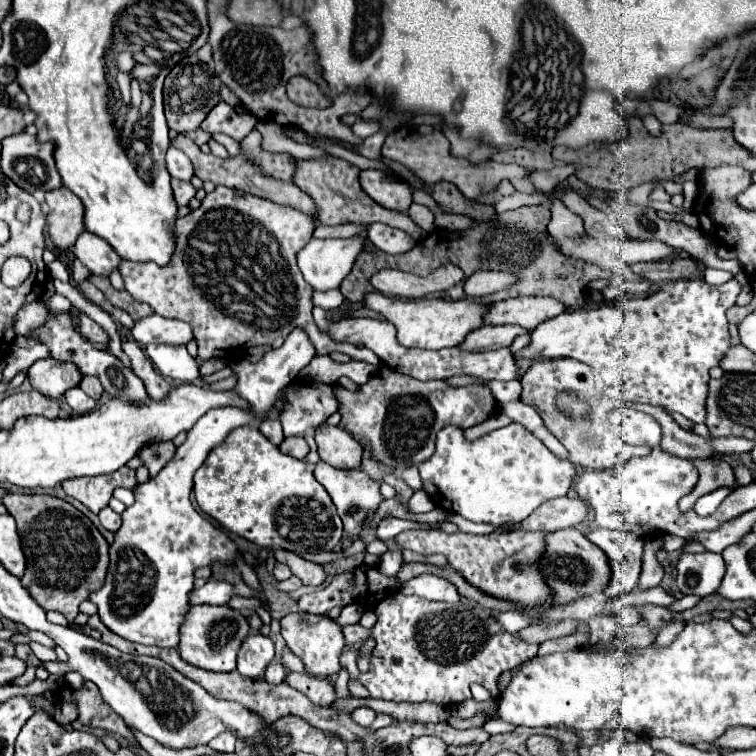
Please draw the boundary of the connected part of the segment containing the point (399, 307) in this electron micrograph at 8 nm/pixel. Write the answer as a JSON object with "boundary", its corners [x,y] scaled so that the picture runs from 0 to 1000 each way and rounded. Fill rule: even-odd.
{"boundary":[[[503,386],[481,389],[479,397],[481,407],[495,410],[505,415],[516,429],[524,431],[524,450],[537,460],[598,460],[606,458],[614,444],[624,434],[635,434],[635,421],[643,413],[638,402],[627,402],[619,397],[569,397],[569,394],[553,394],[553,397],[534,397],[521,392],[508,392]]]}

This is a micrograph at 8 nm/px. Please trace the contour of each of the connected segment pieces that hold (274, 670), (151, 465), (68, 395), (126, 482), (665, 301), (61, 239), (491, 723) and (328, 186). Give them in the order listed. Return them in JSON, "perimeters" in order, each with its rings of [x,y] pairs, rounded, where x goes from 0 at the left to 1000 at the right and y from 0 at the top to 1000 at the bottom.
{"perimeters":[[[[360,876],[349,889],[349,899],[354,899],[354,905],[370,905],[376,899],[376,894],[378,894],[378,889],[370,876]]],[[[222,582],[222,587],[198,587],[196,593],[190,593],[190,598],[183,598],[183,606],[196,619],[198,632],[204,632],[228,608],[230,601],[233,590],[228,582]]],[[[103,511],[93,513],[90,519],[85,519],[85,529],[103,548],[111,548],[111,545],[119,545],[122,540],[127,540],[127,529],[119,526],[119,524],[114,524]]],[[[164,616],[156,624],[148,624],[143,630],[124,630],[124,632],[116,630],[116,632],[106,632],[106,635],[87,635],[82,640],[82,646],[90,656],[106,661],[124,680],[130,680],[138,669],[143,669],[143,661],[148,659],[148,648],[156,643],[177,646],[180,643],[177,622]]],[[[968,368],[966,373],[955,378],[937,378],[931,370],[897,370],[884,373],[876,378],[868,389],[857,394],[833,394],[833,397],[816,397],[800,399],[790,407],[767,410],[751,410],[743,413],[735,421],[728,421],[717,426],[709,437],[701,439],[701,455],[690,460],[683,471],[685,474],[759,474],[772,481],[778,481],[791,495],[804,497],[804,511],[820,516],[823,529],[817,526],[795,528],[795,545],[810,540],[804,545],[804,566],[807,574],[817,577],[810,569],[807,548],[817,540],[831,540],[825,532],[852,532],[865,537],[878,537],[886,545],[899,545],[910,556],[926,561],[934,556],[934,526],[937,526],[937,503],[939,503],[939,487],[952,484],[955,471],[960,471],[966,460],[966,439],[963,439],[963,423],[960,410],[974,402],[974,392],[979,389],[979,373]]],[[[77,249],[69,254],[61,254],[61,270],[63,270],[63,312],[69,315],[71,325],[77,331],[93,328],[103,310],[111,307],[111,272],[101,257],[95,257],[90,249]]],[[[648,951],[639,959],[639,964],[648,972],[676,968],[680,963],[683,963],[680,959],[659,951]]],[[[423,209],[423,212],[413,212],[407,217],[405,225],[405,212],[394,212],[394,225],[392,225],[392,246],[399,249],[405,257],[413,259],[413,265],[421,272],[421,288],[426,296],[431,299],[444,299],[444,296],[492,296],[492,294],[505,294],[521,302],[534,304],[537,310],[542,310],[550,317],[561,317],[563,307],[545,294],[545,288],[540,283],[532,280],[521,280],[513,275],[505,275],[503,270],[492,267],[492,262],[487,262],[476,243],[474,243],[474,230],[476,225],[463,220],[458,212],[450,209]]]]}

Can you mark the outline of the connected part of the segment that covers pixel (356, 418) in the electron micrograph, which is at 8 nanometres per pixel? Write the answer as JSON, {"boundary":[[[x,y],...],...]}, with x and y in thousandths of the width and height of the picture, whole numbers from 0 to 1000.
{"boundary":[[[503,487],[471,519],[455,516],[452,521],[450,508],[442,508],[439,516],[450,534],[450,566],[479,587],[481,595],[489,593],[492,606],[513,619],[540,619],[566,608],[574,601],[574,582],[582,566],[595,561],[622,566],[653,548],[653,526],[638,508],[598,513],[585,503],[556,505],[516,487]]]}

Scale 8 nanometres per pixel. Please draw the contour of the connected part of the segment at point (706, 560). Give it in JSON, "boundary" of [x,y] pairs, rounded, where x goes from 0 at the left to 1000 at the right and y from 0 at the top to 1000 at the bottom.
{"boundary":[[[944,730],[902,733],[894,746],[894,754],[894,772],[902,786],[937,788],[950,780],[955,762],[960,757],[960,746],[955,735]]]}

